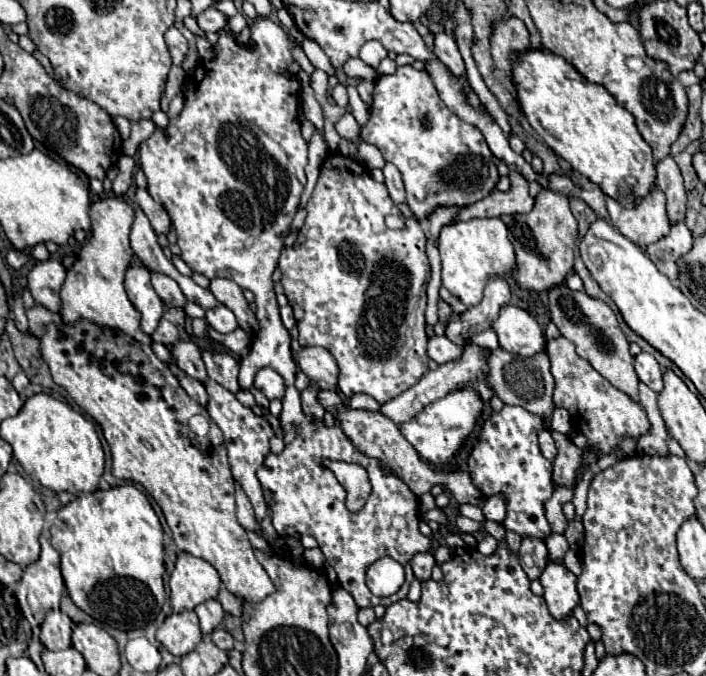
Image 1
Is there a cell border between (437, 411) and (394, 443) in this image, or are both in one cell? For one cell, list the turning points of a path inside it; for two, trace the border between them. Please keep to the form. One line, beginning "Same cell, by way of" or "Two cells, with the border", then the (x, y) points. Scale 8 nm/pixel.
Two cells, with the border (399, 426), (403, 437), (411, 443), (417, 455), (425, 463), (428, 463), (428, 466), (449, 468)

